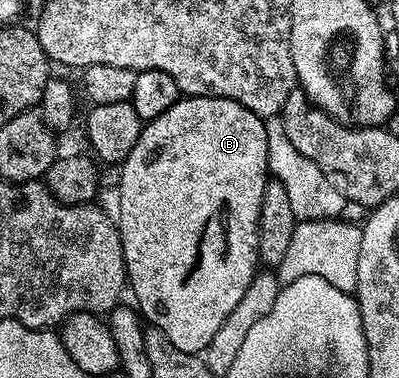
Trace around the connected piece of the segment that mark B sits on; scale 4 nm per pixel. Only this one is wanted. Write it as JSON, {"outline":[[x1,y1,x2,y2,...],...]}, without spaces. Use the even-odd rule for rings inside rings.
{"outline":[[191,95,179,98,160,117,149,120,143,126,136,145,132,145,132,153,120,165,122,176,118,179,118,215,116,214,116,226,118,235,122,239,122,252,126,258,126,274,128,287,134,290,133,302,140,312,143,320,149,326,160,329,176,349,184,349,184,353,193,355,205,352,208,341,216,337,216,329,228,321,228,313,240,305,240,297,244,297,244,289,252,281,252,277,259,270,258,261,258,222,260,221,260,201,264,197,266,180,270,166,268,165,268,133,266,121,263,116,244,109,231,99,217,99,211,95]]}

